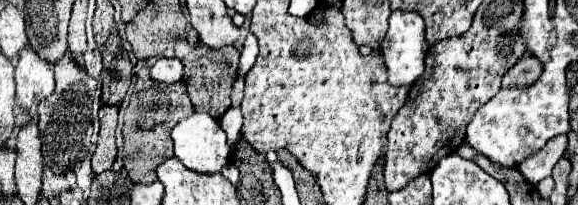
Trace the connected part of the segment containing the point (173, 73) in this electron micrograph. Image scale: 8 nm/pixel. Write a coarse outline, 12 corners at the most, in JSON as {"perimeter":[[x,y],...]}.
{"perimeter":[[158,58],[150,78],[164,84],[180,82],[182,64],[176,58]]}

